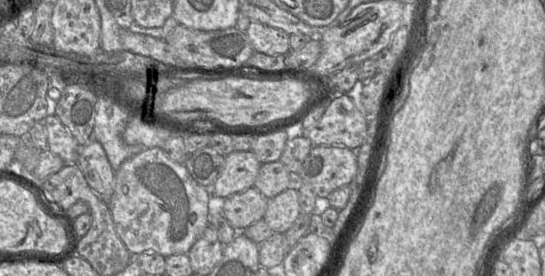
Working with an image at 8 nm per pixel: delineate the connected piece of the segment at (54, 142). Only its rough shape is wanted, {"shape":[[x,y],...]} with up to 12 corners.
{"shape":[[54,114],[44,119],[48,149],[77,163],[79,144]]}

